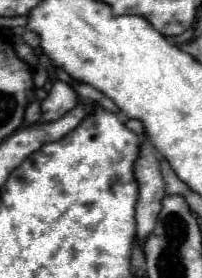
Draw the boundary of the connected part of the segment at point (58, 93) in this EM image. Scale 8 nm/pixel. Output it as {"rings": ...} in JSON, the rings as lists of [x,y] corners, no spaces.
{"rings":[[[56,81],[52,85],[48,97],[42,101],[42,119],[40,119],[40,123],[50,123],[50,121],[60,119],[66,111],[76,107],[78,101],[80,101],[80,97],[76,95],[76,91],[68,83]]]}

